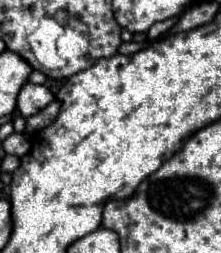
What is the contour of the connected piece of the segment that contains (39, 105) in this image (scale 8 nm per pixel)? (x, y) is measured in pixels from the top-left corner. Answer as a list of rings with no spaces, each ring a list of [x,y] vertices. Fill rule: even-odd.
[[[25,83],[25,85],[21,87],[21,91],[19,91],[17,109],[19,109],[19,113],[27,119],[27,117],[39,113],[41,109],[45,109],[53,99],[55,99],[55,95],[53,95],[45,85]]]

